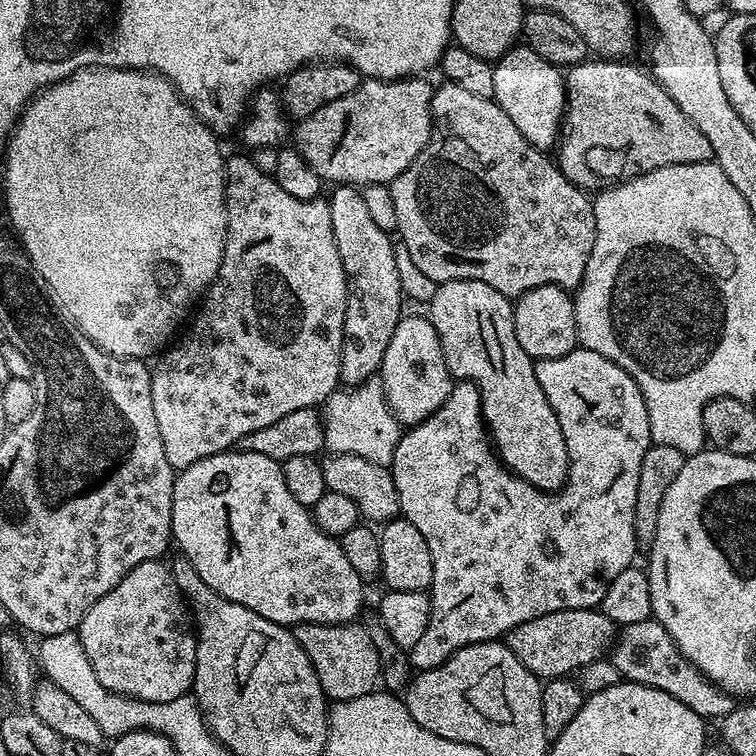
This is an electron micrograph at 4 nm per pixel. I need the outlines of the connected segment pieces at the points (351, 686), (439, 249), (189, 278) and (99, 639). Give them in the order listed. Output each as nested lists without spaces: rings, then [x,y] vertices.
[[[363,623],[297,624],[294,633],[302,650],[309,656],[314,673],[329,701],[362,698],[362,694],[370,694],[377,687],[380,680],[380,659]]]
[[[440,82],[440,85],[437,83],[432,93],[432,133],[428,138],[428,144],[418,154],[418,158],[414,158],[414,162],[410,162],[410,166],[406,166],[406,170],[402,170],[402,174],[398,174],[398,178],[392,180],[390,187],[394,198],[394,211],[398,213],[396,223],[398,240],[405,244],[415,266],[418,266],[427,278],[435,280],[437,284],[445,284],[451,280],[477,280],[486,282],[486,286],[494,286],[498,294],[509,298],[521,296],[523,292],[529,292],[547,284],[569,290],[580,287],[586,270],[586,262],[590,258],[590,250],[594,246],[596,237],[593,201],[587,191],[577,188],[560,173],[560,166],[551,155],[545,154],[530,142],[526,142],[526,138],[522,138],[518,126],[510,122],[506,110],[498,107],[495,100],[478,98],[474,94],[469,94],[463,86],[454,86],[447,82]]]
[[[84,68],[56,84],[51,84],[44,91],[37,92],[25,104],[19,120],[16,121],[16,127],[8,138],[8,147],[2,152],[2,156],[5,156],[4,204],[8,207],[8,220],[13,228],[11,231],[22,251],[28,255],[29,264],[40,277],[51,299],[63,311],[65,308],[69,312],[67,315],[71,323],[86,333],[103,352],[122,356],[125,360],[148,358],[151,352],[159,353],[177,335],[176,327],[185,323],[186,317],[205,291],[216,283],[228,229],[224,201],[226,160],[223,155],[220,157],[220,144],[216,140],[219,140],[217,133],[198,119],[192,107],[180,97],[176,87],[165,76],[158,76],[151,70]]]
[[[163,559],[134,566],[110,594],[102,594],[86,610],[78,635],[106,690],[157,704],[187,696],[193,687],[197,634],[186,601]]]

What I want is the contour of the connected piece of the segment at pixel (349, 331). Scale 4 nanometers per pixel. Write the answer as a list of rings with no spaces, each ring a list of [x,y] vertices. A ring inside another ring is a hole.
[[[350,184],[333,187],[331,191],[332,196],[327,197],[327,202],[334,222],[334,242],[338,242],[338,258],[342,258],[342,270],[348,279],[340,384],[355,386],[365,384],[379,373],[406,297],[399,284],[393,237],[371,220],[363,191]]]

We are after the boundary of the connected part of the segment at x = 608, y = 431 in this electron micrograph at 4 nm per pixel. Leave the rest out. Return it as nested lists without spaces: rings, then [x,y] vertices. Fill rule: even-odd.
[[[576,347],[570,354],[562,354],[562,358],[546,358],[535,361],[538,382],[549,398],[554,398],[554,407],[558,414],[558,426],[562,426],[562,438],[566,438],[568,451],[568,479],[558,492],[544,492],[535,488],[530,482],[515,476],[500,462],[500,457],[494,451],[494,445],[489,437],[484,423],[484,415],[480,409],[480,392],[469,380],[453,383],[450,394],[430,418],[420,424],[413,424],[401,435],[398,446],[394,450],[394,458],[390,471],[394,478],[394,486],[398,490],[400,516],[418,526],[422,538],[426,538],[426,546],[430,546],[430,554],[434,558],[434,578],[430,595],[432,598],[432,621],[426,626],[426,634],[408,652],[408,661],[416,672],[425,672],[434,666],[442,666],[446,658],[450,658],[467,644],[481,644],[487,640],[500,640],[507,637],[514,626],[522,622],[530,622],[530,618],[542,618],[542,614],[550,614],[558,610],[571,608],[596,608],[606,594],[610,582],[622,574],[622,570],[633,567],[638,551],[636,535],[634,534],[634,502],[638,498],[638,470],[642,470],[642,458],[646,458],[646,450],[651,448],[650,418],[646,410],[646,402],[638,382],[622,370],[610,358],[602,358],[602,354],[594,354],[589,348]]]

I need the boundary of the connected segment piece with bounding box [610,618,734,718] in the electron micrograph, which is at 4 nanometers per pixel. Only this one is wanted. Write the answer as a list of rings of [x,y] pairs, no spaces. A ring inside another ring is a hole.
[[[654,618],[623,625],[619,629],[616,643],[610,649],[610,659],[625,681],[662,690],[670,694],[670,698],[678,698],[682,706],[690,706],[694,714],[705,718],[723,718],[729,716],[733,710],[734,697],[728,692],[723,692],[714,681],[707,680],[680,653],[674,638],[666,634],[666,626],[662,626]]]

